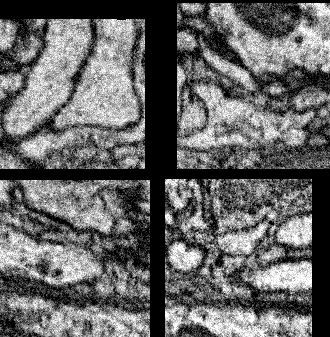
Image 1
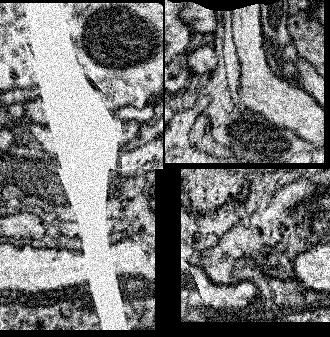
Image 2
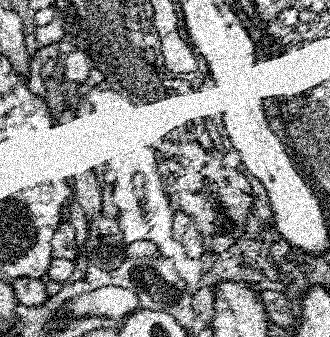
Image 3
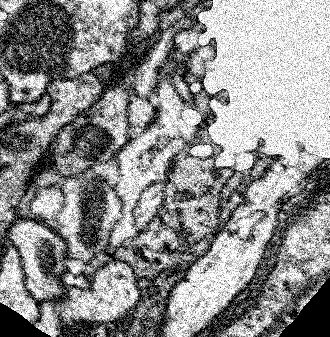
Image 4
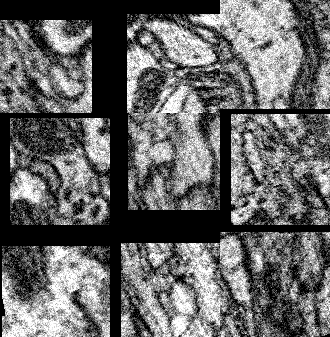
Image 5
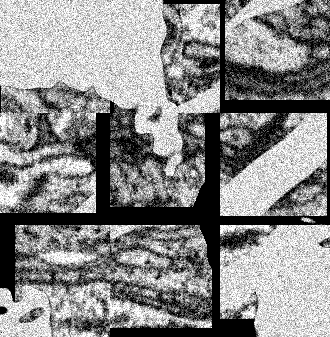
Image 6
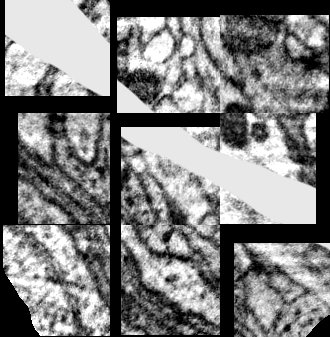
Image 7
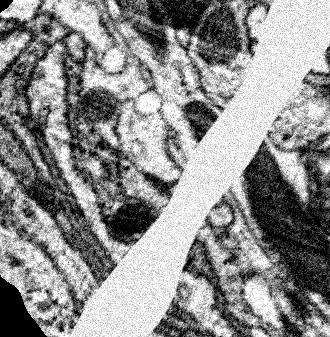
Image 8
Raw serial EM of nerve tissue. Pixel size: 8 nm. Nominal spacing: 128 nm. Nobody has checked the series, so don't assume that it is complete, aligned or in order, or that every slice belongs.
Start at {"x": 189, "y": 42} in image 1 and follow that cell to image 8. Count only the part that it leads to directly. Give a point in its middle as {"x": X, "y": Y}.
{"x": 318, "y": 81}

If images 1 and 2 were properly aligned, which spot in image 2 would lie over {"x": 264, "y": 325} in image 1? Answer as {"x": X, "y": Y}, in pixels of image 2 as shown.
{"x": 48, "y": 312}

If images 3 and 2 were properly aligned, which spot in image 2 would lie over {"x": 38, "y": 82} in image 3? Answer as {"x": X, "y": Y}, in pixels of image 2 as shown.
{"x": 6, "y": 104}

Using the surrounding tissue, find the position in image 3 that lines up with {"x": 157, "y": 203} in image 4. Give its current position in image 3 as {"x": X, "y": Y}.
{"x": 201, "y": 219}

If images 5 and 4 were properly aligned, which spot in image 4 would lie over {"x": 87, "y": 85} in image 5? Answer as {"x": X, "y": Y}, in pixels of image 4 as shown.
{"x": 75, "y": 223}

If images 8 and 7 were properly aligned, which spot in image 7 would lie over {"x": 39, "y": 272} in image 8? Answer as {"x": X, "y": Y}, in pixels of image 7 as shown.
{"x": 44, "y": 274}

